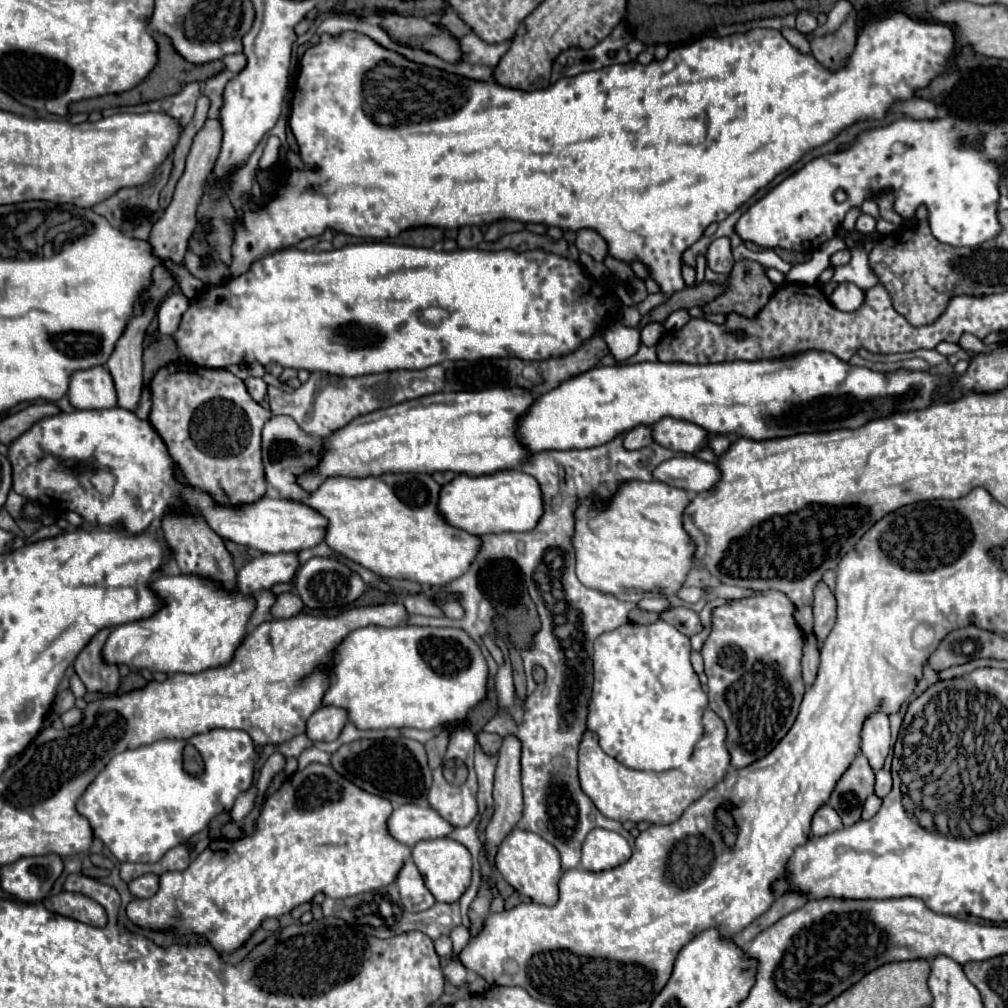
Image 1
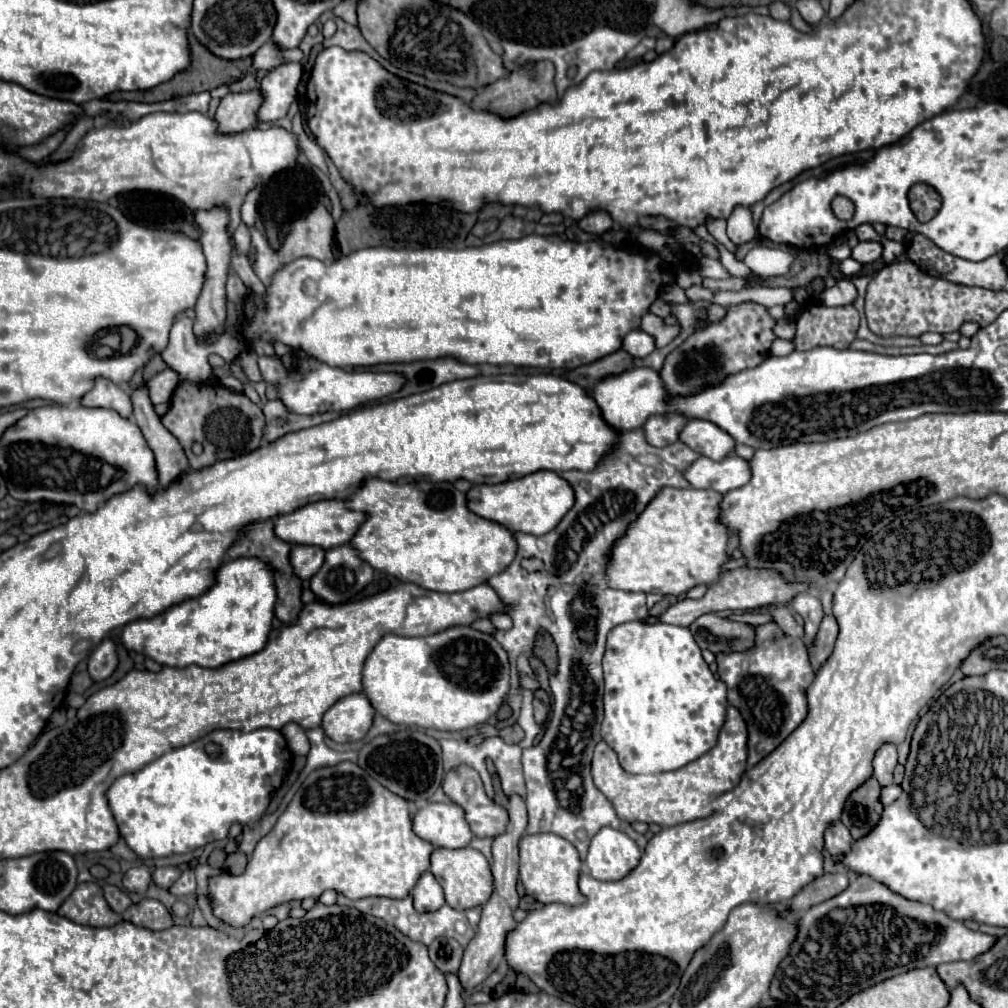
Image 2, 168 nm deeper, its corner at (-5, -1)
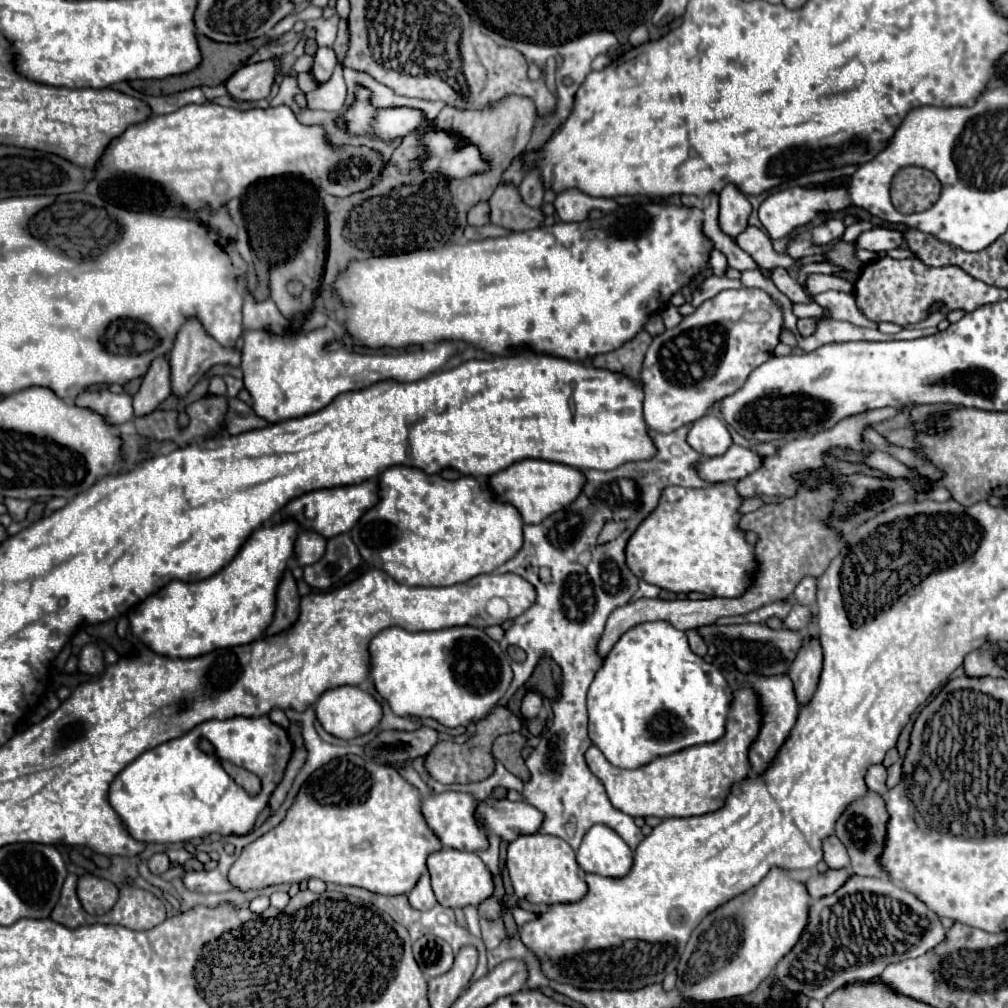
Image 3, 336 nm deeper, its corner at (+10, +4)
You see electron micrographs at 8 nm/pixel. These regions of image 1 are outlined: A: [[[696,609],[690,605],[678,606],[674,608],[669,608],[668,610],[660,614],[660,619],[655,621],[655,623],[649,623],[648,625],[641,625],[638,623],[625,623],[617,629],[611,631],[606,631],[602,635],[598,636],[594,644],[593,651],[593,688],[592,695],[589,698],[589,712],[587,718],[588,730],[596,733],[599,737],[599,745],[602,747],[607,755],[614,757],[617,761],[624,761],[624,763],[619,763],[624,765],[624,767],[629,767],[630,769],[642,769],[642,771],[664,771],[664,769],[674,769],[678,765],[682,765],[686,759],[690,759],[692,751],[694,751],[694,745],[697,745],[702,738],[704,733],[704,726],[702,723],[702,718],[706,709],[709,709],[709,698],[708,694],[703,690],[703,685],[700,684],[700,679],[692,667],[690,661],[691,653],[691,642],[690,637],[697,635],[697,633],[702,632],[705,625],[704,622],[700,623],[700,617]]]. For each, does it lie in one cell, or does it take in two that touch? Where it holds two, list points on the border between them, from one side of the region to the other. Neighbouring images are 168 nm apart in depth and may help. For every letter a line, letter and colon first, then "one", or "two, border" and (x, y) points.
A: two, border (661, 619), (673, 624), (688, 638)

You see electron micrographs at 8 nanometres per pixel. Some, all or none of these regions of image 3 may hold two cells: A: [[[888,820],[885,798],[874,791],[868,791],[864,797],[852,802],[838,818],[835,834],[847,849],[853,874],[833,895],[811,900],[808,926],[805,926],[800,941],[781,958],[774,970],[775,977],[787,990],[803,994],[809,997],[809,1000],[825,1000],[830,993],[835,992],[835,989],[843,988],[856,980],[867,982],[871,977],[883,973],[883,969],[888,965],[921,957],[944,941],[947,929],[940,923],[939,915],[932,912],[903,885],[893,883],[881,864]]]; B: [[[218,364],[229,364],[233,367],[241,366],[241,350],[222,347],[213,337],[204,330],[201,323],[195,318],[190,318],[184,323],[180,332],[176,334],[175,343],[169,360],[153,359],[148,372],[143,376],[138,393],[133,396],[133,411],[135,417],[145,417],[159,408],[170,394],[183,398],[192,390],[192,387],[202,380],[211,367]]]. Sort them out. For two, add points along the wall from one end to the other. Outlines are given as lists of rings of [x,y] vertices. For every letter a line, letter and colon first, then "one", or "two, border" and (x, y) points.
A: two, border (853, 874), (871, 876), (888, 878)
B: two, border (169, 360), (169, 377), (171, 393)

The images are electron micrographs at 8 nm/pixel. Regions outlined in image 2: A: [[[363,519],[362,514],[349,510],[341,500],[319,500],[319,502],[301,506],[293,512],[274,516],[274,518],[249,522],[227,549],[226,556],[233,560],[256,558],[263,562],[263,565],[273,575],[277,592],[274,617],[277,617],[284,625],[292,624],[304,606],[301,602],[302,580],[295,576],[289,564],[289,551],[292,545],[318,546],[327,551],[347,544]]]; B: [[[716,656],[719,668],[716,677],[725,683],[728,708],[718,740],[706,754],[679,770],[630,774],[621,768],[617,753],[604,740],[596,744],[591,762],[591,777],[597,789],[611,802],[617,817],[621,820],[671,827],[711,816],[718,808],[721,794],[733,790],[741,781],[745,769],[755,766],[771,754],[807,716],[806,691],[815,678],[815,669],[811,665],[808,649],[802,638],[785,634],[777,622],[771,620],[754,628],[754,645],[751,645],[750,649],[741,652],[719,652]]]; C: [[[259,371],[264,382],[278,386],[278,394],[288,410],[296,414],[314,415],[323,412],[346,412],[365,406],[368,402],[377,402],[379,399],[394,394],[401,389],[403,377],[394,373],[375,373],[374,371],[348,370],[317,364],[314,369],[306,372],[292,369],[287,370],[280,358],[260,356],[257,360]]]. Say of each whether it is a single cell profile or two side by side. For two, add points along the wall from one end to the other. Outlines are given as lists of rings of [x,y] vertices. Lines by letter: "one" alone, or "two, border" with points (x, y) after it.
A: two, border (272, 518), (272, 531), (274, 534), (291, 545)
B: two, border (728, 706), (731, 705), (739, 713), (745, 724), (747, 766)
C: one

